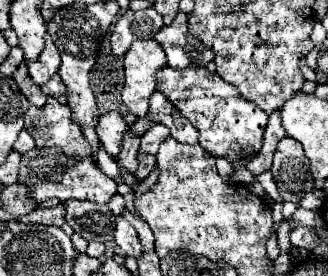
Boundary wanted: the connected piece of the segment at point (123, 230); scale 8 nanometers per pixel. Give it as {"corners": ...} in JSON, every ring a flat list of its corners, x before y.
{"corners":[[116,216,116,232,114,232,114,242,124,250,124,254,138,258,138,254,142,252,142,246,138,242,138,234,136,230,128,224,128,220,124,220,122,216]]}

